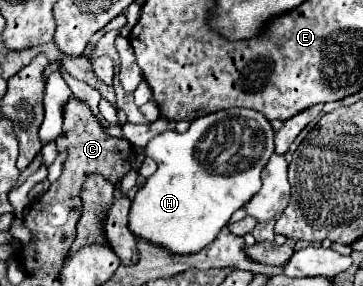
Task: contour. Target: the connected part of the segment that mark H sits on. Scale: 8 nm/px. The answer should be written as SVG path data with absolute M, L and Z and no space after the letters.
M226 109L194 119L186 133L156 135L144 153L158 163L158 171L138 189L128 227L172 255L184 255L216 239L232 213L260 191L260 173L274 153L274 129L260 111Z

